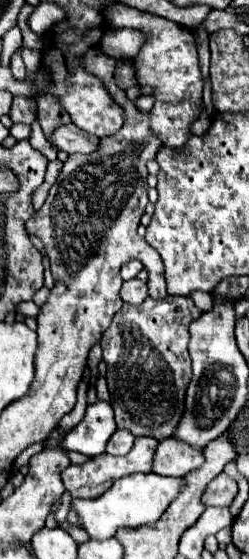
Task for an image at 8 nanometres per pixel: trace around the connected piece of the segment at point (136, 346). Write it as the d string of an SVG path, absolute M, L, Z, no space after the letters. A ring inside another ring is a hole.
M167 296L163 300L145 298L139 306L123 304L123 308L115 314L109 330L101 338L101 348L103 362L107 364L107 386L111 392L111 406L115 412L117 428L129 430L133 436L151 436L157 440L173 436L179 418L183 416L185 390L191 382L191 358L187 352L189 324L199 316L201 310L189 296Z

